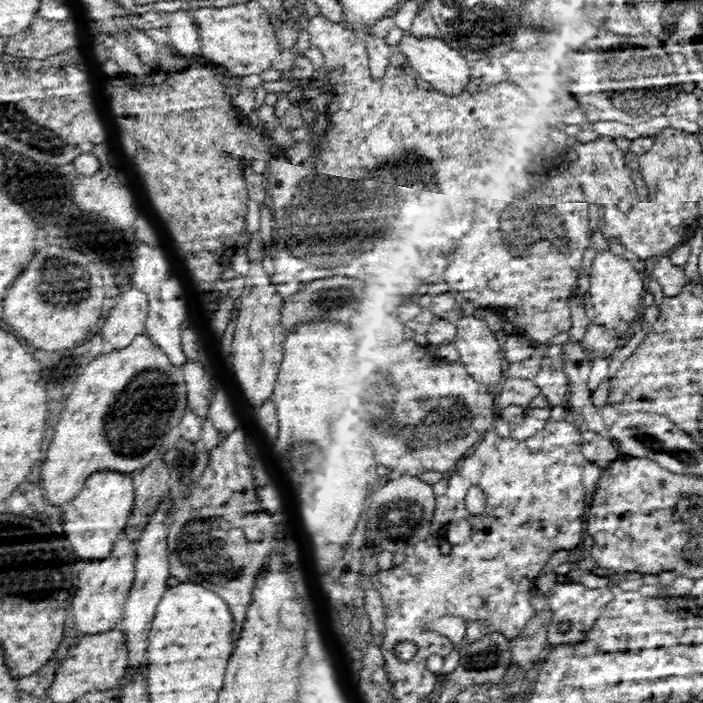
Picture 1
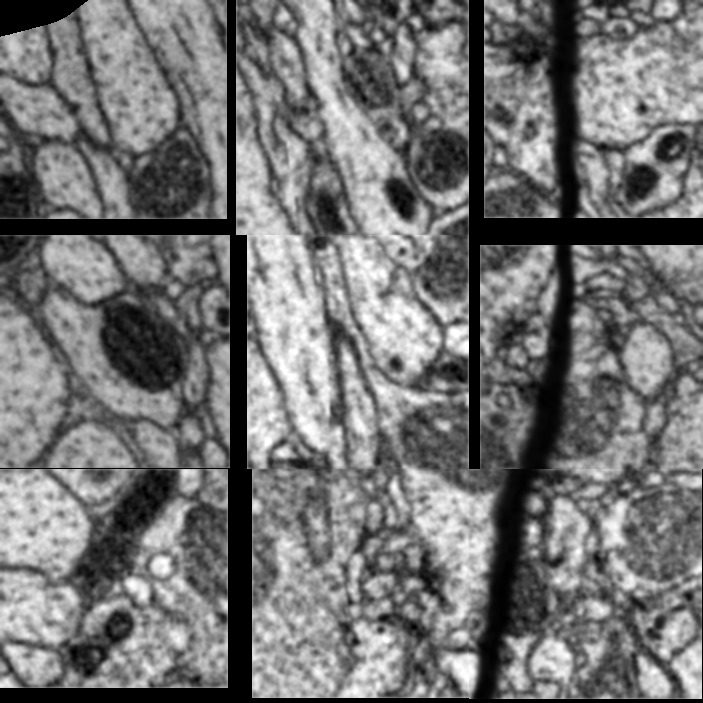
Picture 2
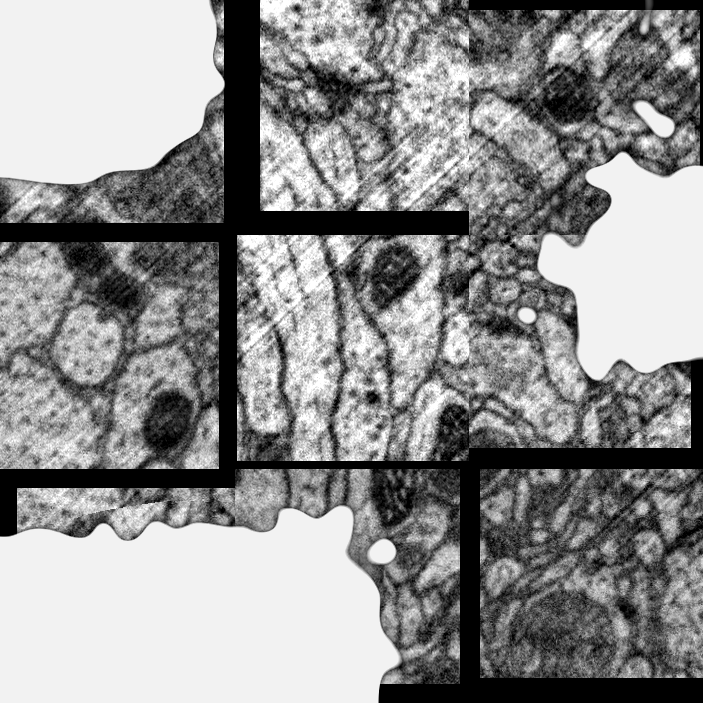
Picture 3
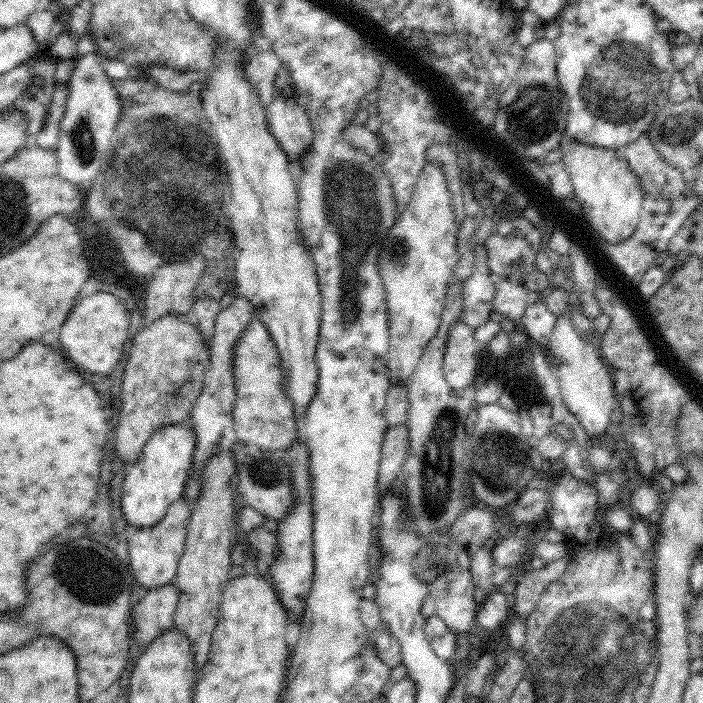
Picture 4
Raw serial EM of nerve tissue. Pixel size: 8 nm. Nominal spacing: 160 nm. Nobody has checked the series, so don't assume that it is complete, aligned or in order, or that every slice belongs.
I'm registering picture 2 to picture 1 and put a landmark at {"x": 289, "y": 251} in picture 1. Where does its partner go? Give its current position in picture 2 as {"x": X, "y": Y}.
{"x": 393, "y": 429}

